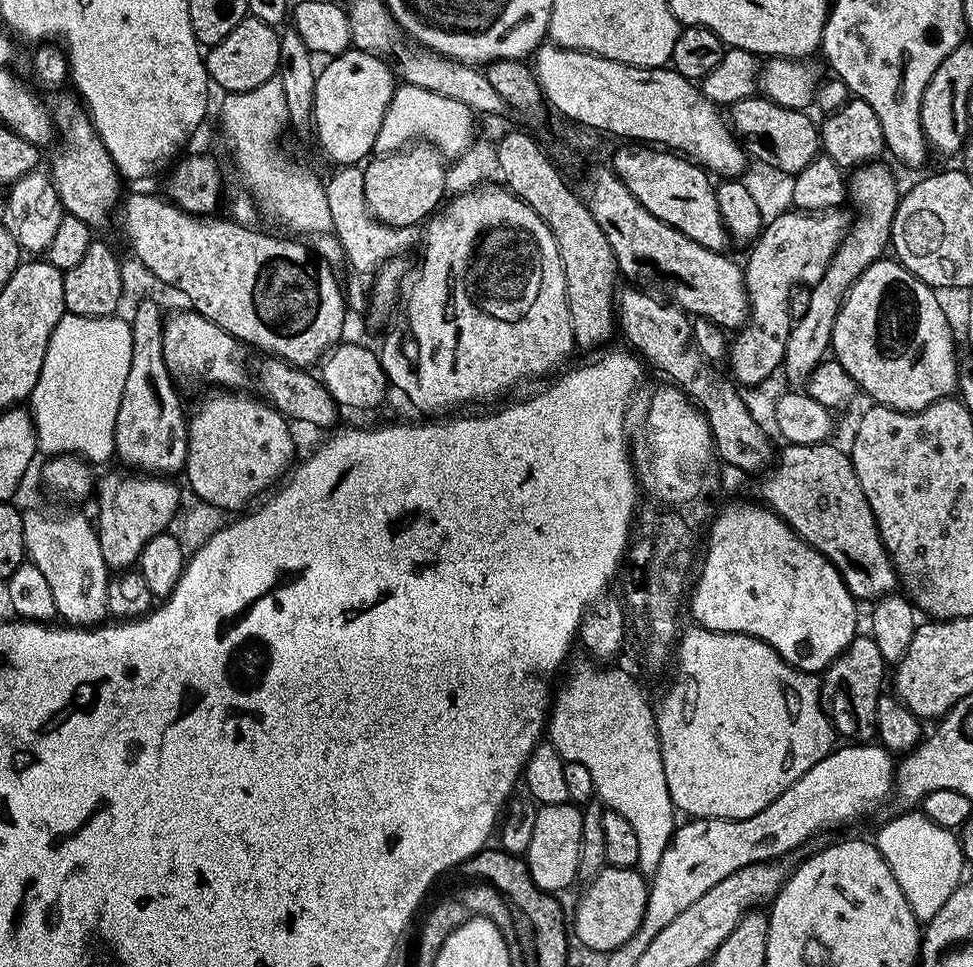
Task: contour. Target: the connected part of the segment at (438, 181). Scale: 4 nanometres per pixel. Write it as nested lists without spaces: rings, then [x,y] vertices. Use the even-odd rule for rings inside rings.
[[[412,142],[398,152],[377,155],[369,159],[362,169],[368,209],[377,220],[390,227],[410,227],[427,221],[445,199],[446,160],[427,142]]]

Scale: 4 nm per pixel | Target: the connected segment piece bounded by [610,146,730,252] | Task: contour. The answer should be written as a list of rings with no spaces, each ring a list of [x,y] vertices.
[[[652,146],[624,147],[628,148],[617,150],[616,157],[610,161],[610,167],[617,178],[624,183],[626,190],[630,190],[630,194],[634,194],[634,198],[638,198],[638,202],[642,202],[642,206],[646,206],[646,210],[654,214],[654,218],[674,226],[679,232],[686,234],[686,238],[694,238],[694,242],[710,250],[724,252],[727,244],[730,244],[730,237],[728,229],[724,226],[724,219],[720,216],[713,181],[708,181],[709,173],[701,165],[672,150],[657,150]]]

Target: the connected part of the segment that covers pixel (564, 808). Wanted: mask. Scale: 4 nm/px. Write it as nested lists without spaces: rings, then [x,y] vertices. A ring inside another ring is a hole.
[[[571,802],[537,807],[534,818],[534,835],[530,837],[526,859],[534,882],[543,892],[560,894],[560,891],[571,880],[573,882],[577,879],[576,867],[579,864],[582,824],[581,809]]]

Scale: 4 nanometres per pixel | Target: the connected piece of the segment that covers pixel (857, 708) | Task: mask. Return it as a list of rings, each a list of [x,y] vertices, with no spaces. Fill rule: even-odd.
[[[857,634],[846,646],[846,650],[832,665],[822,673],[822,687],[820,689],[820,703],[824,706],[824,713],[832,721],[832,730],[837,737],[845,736],[845,741],[867,745],[877,739],[876,715],[878,714],[878,698],[886,688],[886,665],[878,650],[878,642],[874,642],[871,635]]]

